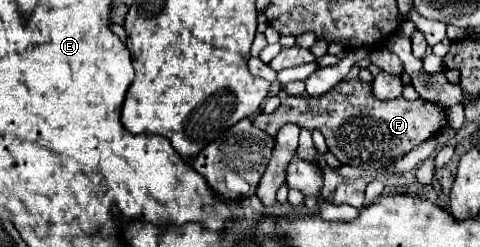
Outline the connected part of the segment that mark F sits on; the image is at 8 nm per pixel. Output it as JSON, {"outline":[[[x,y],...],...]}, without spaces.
{"outline":[[[351,78],[343,80],[337,84],[337,88],[333,88],[333,92],[319,98],[313,98],[309,94],[285,96],[273,114],[261,112],[253,118],[253,124],[271,136],[275,136],[277,130],[287,122],[295,122],[303,128],[317,128],[323,132],[329,152],[333,152],[341,164],[363,170],[387,168],[383,166],[383,160],[395,162],[397,158],[403,158],[447,126],[447,114],[441,104],[423,98],[405,100],[403,96],[397,100],[377,100],[371,86],[371,82]]]}

